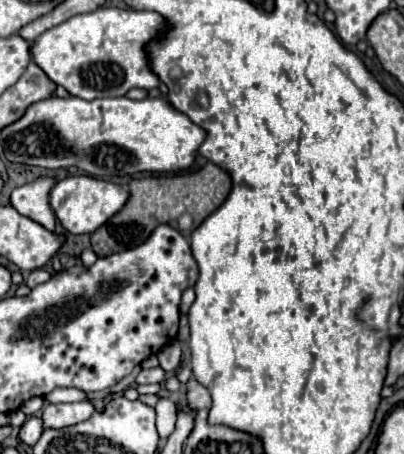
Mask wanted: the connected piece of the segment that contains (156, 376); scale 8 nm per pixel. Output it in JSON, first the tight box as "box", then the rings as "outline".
{"box":[136,366,166,384],"outline":[[[158,366],[158,368],[140,370],[140,374],[138,374],[138,378],[136,378],[136,384],[152,384],[152,382],[162,384],[164,380],[166,380],[166,372]]]}

